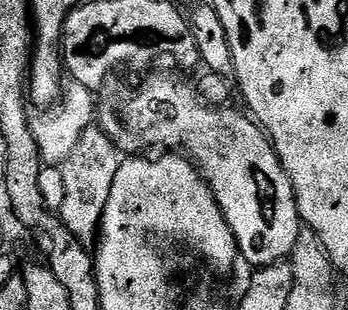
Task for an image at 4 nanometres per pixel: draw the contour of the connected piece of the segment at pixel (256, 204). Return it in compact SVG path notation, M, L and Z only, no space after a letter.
M178 74L148 75L151 76L136 91L121 96L116 103L107 103L104 107L102 104L98 108L97 123L112 139L116 149L127 157L138 156L140 152L175 153L181 149L182 154L198 167L203 174L203 180L215 194L223 216L235 233L242 262L252 263L250 266L258 269L290 260L298 243L299 231L305 224L299 217L293 181L281 165L267 132L250 114L242 110L239 112L231 107L210 107L189 84L178 79Z

